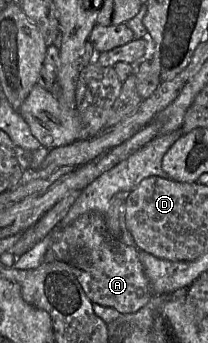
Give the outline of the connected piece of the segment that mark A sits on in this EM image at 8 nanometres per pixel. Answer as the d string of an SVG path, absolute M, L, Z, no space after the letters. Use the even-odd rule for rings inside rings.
M87 212L51 233L51 244L44 263L60 263L72 273L93 304L114 308L122 315L134 314L147 305L153 296L138 250L109 233L104 215Z

